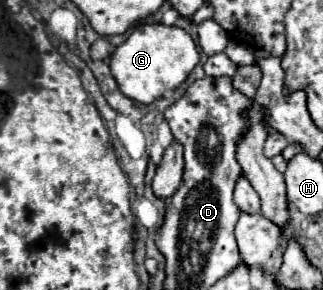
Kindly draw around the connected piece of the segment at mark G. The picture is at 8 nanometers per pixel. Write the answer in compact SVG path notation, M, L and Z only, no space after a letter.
M154 22L154 24L138 24L132 30L130 38L112 52L110 70L122 94L140 104L152 104L166 90L174 90L176 86L180 86L198 62L200 56L188 32L184 32L178 26L166 26L162 22Z

